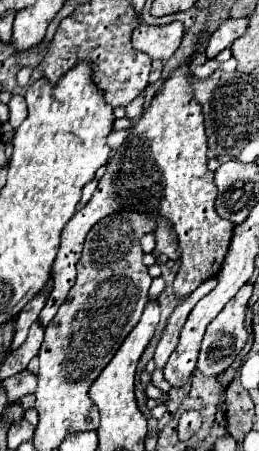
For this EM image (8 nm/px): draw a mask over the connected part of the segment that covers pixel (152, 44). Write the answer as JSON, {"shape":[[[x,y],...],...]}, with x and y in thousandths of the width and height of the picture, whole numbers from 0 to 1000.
{"shape":[[[664,49],[641,58],[541,53],[510,75],[517,111],[548,111],[595,133],[649,133],[695,102],[710,80],[710,53]]]}

